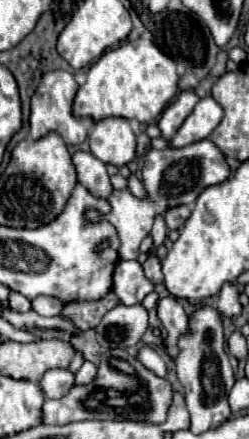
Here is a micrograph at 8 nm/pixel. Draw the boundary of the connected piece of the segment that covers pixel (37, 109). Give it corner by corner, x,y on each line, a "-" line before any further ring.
52,70
42,76
40,86
32,96
32,114
30,114
30,140
38,140
48,132
58,132
66,144
82,144
88,136
88,130
94,126
92,118
76,118
72,112
72,102
76,96
78,84
74,76
66,70

